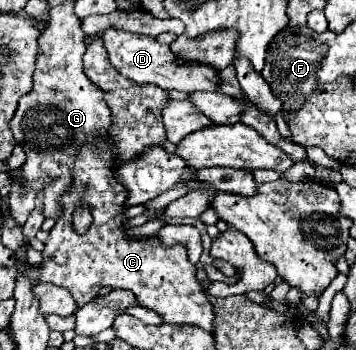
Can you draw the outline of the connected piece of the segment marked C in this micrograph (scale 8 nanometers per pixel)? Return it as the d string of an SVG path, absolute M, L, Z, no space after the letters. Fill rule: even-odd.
M98 34L88 42L86 54L82 56L82 60L84 60L84 74L90 78L92 84L96 84L104 92L106 104L112 112L112 124L110 124L110 130L108 130L108 140L98 136L96 142L84 144L80 148L80 152L76 156L76 162L74 162L74 170L72 170L72 174L74 174L72 176L72 186L66 194L62 194L62 198L58 202L60 208L62 208L62 214L56 220L56 226L50 230L50 236L46 240L44 266L42 268L28 268L26 274L34 282L50 282L50 284L68 288L78 306L84 306L86 302L94 300L104 286L106 288L130 290L136 296L138 306L156 312L164 322L168 322L168 324L194 324L194 326L200 326L200 328L212 332L214 310L210 308L210 302L208 302L200 282L196 280L196 268L188 262L186 246L182 246L182 244L164 246L158 240L158 236L130 238L130 234L126 230L126 222L130 218L124 214L126 192L128 190L116 180L116 168L118 166L142 156L148 148L162 146L166 142L166 132L164 132L164 124L162 124L162 108L166 106L166 102L170 98L164 90L158 90L158 86L138 86L138 84L130 82L128 78L122 78L122 74L118 74L114 70L114 66L110 64L106 48L102 44L102 38ZM84 184L86 184L86 190L88 190L86 192L86 202L90 202L90 208L94 208L94 224L90 226L90 230L84 236L78 236L70 228L70 214L74 212L74 202L78 202L78 198L82 198L82 186Z

